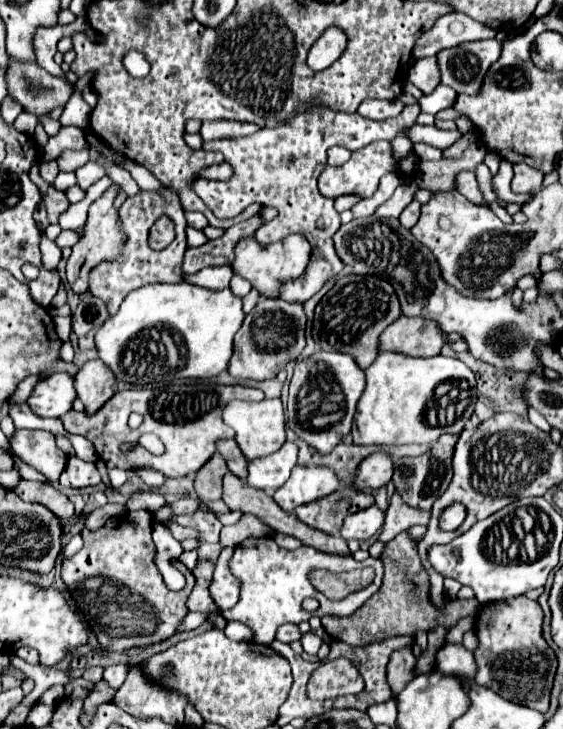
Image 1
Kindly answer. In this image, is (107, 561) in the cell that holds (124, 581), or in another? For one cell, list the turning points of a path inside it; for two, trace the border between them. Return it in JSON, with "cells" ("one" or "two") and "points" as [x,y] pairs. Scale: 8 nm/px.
{"cells":"one","points":[[117,571]]}

